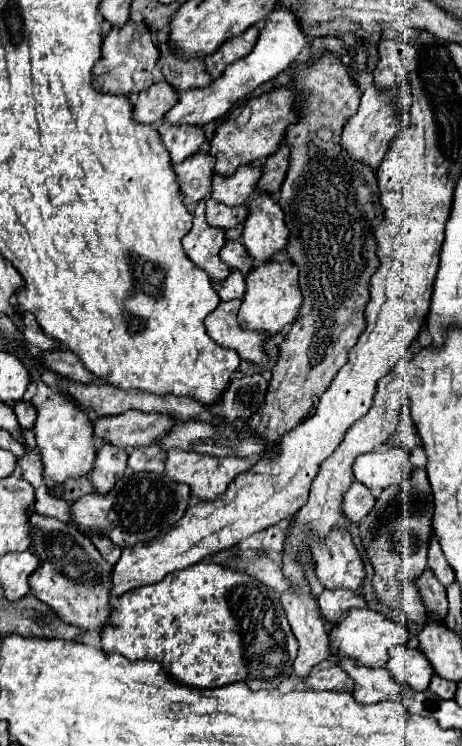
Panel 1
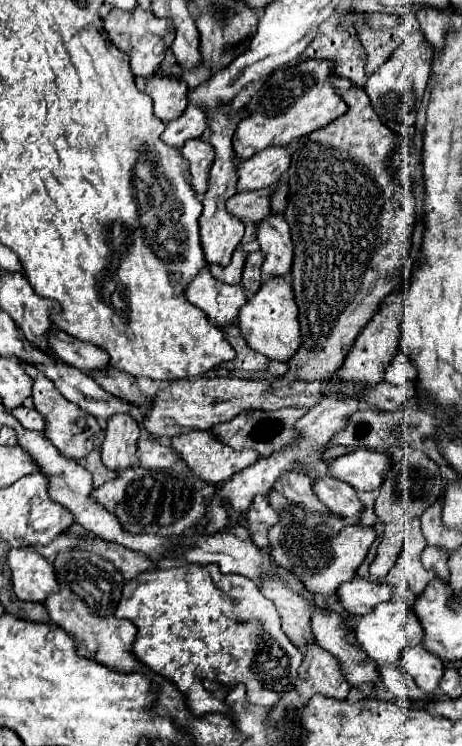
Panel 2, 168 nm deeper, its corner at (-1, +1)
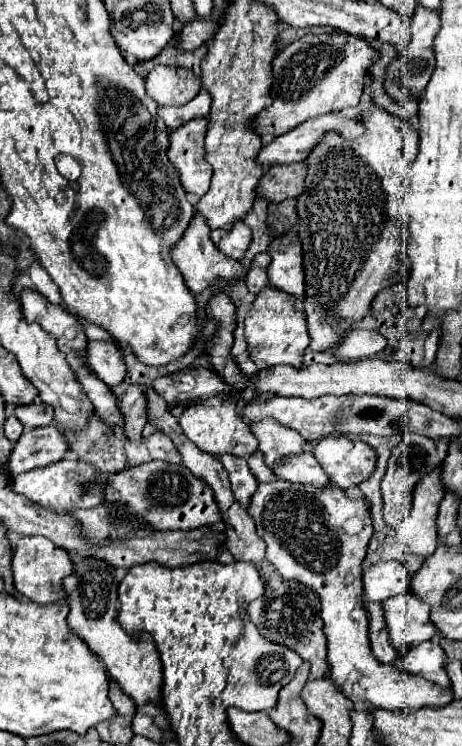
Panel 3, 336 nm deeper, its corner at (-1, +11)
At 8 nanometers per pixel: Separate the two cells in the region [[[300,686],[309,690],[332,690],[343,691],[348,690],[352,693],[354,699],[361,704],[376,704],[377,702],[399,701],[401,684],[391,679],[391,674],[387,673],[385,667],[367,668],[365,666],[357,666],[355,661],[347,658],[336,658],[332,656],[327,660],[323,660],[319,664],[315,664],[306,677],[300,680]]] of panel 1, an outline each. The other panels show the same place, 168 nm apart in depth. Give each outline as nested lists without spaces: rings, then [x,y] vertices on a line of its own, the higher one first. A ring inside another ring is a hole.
[[[332,656],[315,664],[306,677],[300,680],[300,686],[309,690],[332,690],[352,692],[355,688],[355,682],[347,676],[346,671],[338,665],[336,657]]]
[[[336,658],[336,661],[346,671],[347,676],[354,680],[355,688],[351,693],[361,704],[400,700],[401,684],[391,679],[391,674],[387,673],[385,667],[357,666],[355,661],[347,658]]]

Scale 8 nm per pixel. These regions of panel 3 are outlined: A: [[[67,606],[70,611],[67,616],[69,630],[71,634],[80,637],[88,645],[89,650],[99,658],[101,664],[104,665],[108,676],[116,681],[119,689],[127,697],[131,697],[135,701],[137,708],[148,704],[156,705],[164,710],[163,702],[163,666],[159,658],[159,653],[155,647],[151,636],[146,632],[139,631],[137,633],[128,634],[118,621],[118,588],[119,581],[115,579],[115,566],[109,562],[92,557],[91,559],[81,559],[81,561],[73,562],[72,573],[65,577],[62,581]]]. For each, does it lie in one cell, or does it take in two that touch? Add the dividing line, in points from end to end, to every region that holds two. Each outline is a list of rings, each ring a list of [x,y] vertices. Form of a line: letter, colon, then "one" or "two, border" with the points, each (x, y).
A: one

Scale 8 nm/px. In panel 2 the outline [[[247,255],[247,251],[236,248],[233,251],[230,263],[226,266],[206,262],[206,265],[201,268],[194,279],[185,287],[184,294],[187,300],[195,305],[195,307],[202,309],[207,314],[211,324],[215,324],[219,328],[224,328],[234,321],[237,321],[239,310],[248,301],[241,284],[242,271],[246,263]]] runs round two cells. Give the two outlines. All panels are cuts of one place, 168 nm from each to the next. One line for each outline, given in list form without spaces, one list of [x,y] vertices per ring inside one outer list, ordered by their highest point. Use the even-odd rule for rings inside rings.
[[[236,248],[233,251],[230,263],[226,266],[210,264],[211,274],[222,283],[228,283],[230,285],[241,284],[242,271],[246,263],[247,255],[247,251]]]
[[[209,262],[187,284],[184,294],[188,301],[207,314],[211,324],[219,328],[237,321],[239,310],[248,301],[242,284],[230,285],[218,281],[211,274]]]

